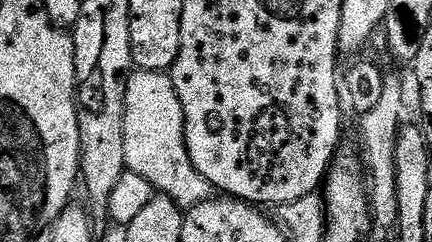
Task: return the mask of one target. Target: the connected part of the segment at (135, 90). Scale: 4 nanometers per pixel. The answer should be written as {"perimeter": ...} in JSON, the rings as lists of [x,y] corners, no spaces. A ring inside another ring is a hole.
{"perimeter":[[[137,70],[130,73],[129,85],[125,88],[125,123],[123,124],[123,156],[125,169],[135,176],[143,176],[153,185],[158,194],[166,194],[175,204],[182,208],[197,206],[208,198],[214,197],[213,185],[199,172],[195,172],[195,164],[191,164],[191,156],[187,152],[185,143],[185,117],[183,108],[179,104],[179,96],[175,92],[175,84],[168,73],[160,70]]]}

